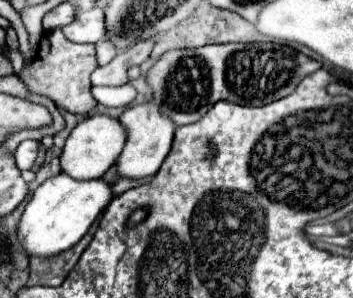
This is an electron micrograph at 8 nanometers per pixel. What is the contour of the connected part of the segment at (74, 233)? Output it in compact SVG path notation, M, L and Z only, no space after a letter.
M60 172L58 176L48 178L42 186L36 188L22 214L18 240L22 242L28 256L54 256L58 252L64 252L88 232L90 224L98 218L100 212L106 210L112 198L112 184L108 184L106 180L74 180L68 174Z

